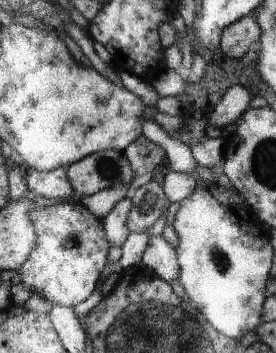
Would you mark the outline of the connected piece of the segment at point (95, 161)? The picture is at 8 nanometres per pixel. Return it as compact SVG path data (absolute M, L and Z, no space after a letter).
M104 150L83 157L69 165L66 175L73 191L80 196L89 196L116 184L130 186L134 173L124 152Z

